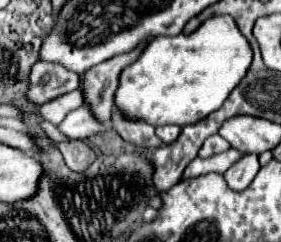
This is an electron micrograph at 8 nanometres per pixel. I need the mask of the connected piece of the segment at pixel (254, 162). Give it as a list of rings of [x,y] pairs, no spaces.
[[[244,155],[238,163],[234,163],[224,173],[224,179],[226,179],[226,183],[228,183],[228,187],[232,191],[242,191],[252,183],[252,179],[256,177],[258,169],[260,169],[258,157],[256,155]]]

